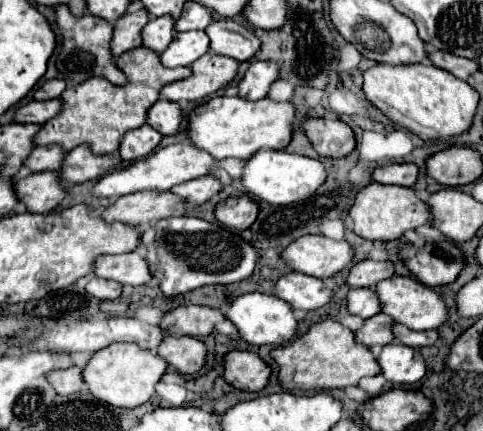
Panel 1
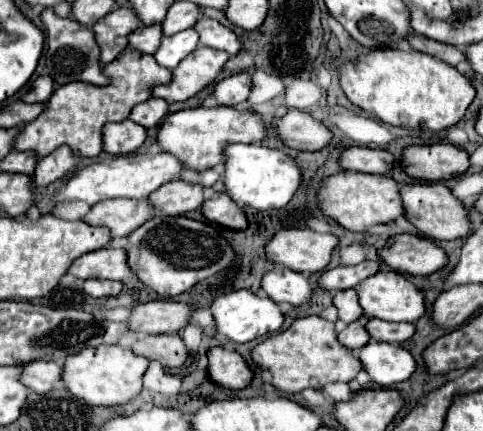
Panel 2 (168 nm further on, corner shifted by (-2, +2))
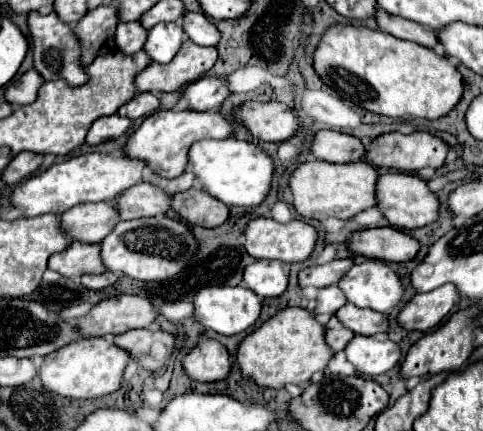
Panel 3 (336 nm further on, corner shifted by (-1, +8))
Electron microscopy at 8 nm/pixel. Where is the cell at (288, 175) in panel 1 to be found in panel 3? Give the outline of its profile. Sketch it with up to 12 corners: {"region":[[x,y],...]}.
{"region":[[199,140],[201,186],[225,206],[259,206],[275,164],[253,141]]}

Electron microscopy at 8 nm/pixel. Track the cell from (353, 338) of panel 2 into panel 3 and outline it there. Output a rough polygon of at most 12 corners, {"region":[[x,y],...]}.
{"region":[[333,316],[325,326],[327,344],[339,352],[355,336]]}

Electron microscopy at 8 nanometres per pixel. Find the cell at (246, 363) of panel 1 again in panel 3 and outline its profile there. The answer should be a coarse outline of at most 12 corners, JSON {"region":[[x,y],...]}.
{"region":[[217,340],[199,342],[183,360],[199,382],[231,374],[231,358]]}

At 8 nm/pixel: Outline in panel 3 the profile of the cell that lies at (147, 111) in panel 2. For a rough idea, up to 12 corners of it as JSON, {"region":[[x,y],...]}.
{"region":[[135,94],[117,114],[129,120],[151,116],[159,108],[155,94]]}

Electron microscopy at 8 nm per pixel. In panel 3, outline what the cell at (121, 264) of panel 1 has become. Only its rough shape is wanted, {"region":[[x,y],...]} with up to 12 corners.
{"region":[[73,242],[49,258],[63,276],[99,274],[99,244]]}

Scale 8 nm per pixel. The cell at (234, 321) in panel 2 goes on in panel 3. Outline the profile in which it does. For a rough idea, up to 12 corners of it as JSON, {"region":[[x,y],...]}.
{"region":[[205,286],[195,318],[233,336],[261,316],[263,300],[243,286]]}

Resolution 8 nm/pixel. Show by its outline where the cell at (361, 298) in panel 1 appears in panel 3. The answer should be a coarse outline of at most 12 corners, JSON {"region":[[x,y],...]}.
{"region":[[339,286],[319,290],[315,314],[333,316],[347,298]]}

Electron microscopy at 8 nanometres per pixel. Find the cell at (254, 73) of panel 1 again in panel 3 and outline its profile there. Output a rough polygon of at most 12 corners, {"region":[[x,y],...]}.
{"region":[[199,78],[183,98],[191,110],[215,110],[231,94],[225,78]]}

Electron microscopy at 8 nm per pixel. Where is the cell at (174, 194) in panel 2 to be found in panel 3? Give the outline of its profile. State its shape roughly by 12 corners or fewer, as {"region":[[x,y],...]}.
{"region":[[141,182],[119,196],[121,220],[165,214],[173,196]]}

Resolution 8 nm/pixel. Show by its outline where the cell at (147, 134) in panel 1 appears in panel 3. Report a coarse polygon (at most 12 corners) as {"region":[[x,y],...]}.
{"region":[[119,114],[103,116],[91,124],[87,144],[117,140],[133,122]]}

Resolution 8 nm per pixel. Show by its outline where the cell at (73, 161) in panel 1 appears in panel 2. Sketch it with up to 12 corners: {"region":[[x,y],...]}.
{"region":[[60,146],[40,158],[32,174],[34,186],[48,186],[74,168],[72,152]]}

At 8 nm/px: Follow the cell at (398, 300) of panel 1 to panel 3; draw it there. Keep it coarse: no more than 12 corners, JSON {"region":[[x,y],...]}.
{"region":[[381,260],[355,264],[339,282],[359,308],[403,302],[399,276]]}

